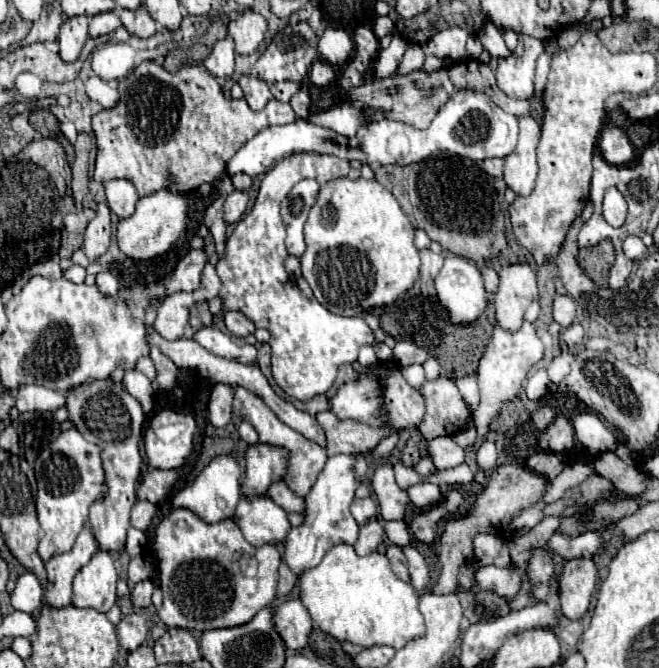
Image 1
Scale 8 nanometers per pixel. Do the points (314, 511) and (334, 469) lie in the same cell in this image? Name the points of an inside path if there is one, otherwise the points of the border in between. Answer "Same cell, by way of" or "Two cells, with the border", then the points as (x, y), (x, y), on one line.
Same cell, by way of (322, 490)

